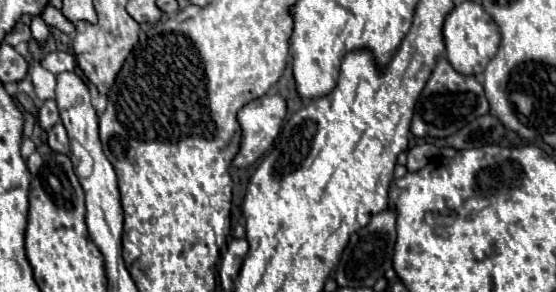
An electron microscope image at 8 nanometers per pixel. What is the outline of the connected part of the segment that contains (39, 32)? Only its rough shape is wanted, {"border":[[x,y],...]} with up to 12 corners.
{"border":[[34,17],[30,29],[32,39],[40,47],[46,45],[50,35],[42,17]]}

